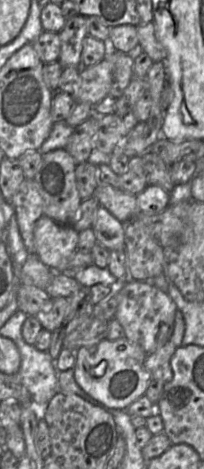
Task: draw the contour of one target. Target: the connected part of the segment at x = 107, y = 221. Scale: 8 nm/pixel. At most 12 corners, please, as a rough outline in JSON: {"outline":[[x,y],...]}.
{"outline":[[101,205],[91,228],[108,250],[124,249],[124,224]]}

